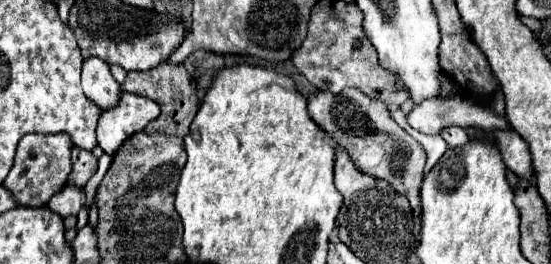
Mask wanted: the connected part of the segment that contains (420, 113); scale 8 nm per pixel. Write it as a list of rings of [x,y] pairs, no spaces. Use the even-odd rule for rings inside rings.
[[[452,95],[446,99],[428,99],[412,107],[408,113],[408,123],[416,127],[420,133],[440,133],[444,127],[458,125],[458,127],[474,127],[484,133],[494,131],[508,131],[512,129],[506,117],[496,115],[490,107],[482,107],[472,103],[462,95]]]

